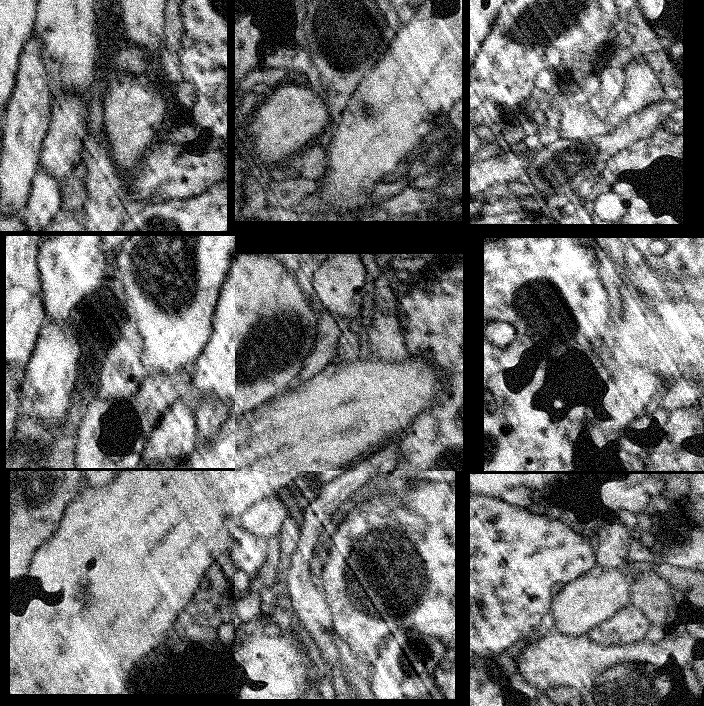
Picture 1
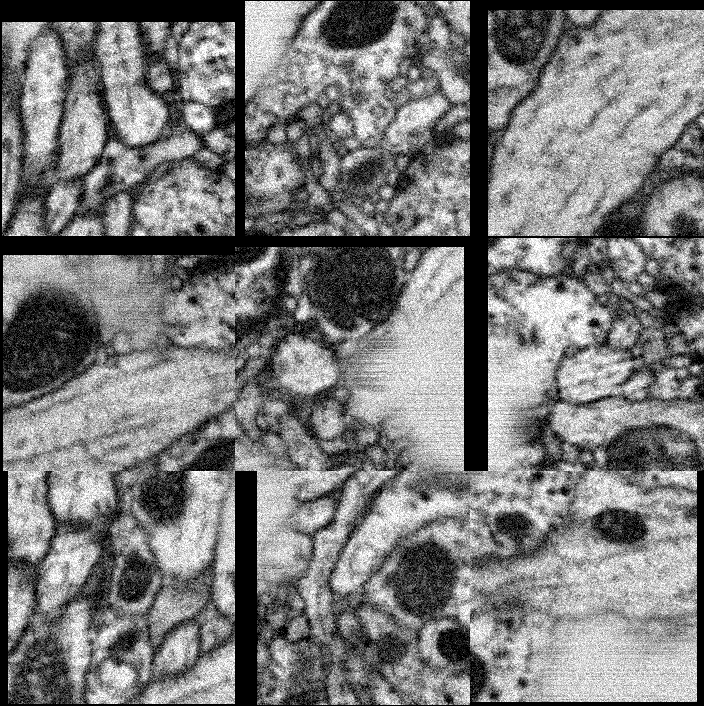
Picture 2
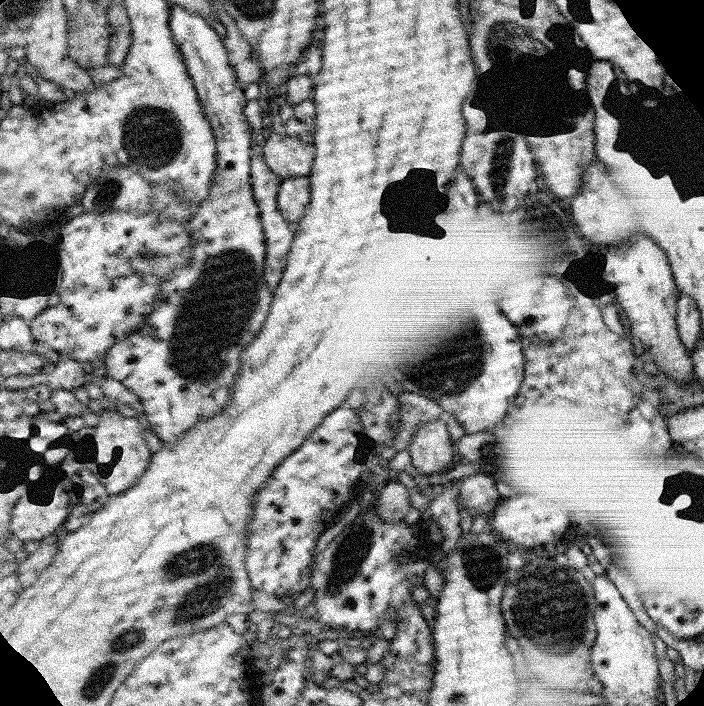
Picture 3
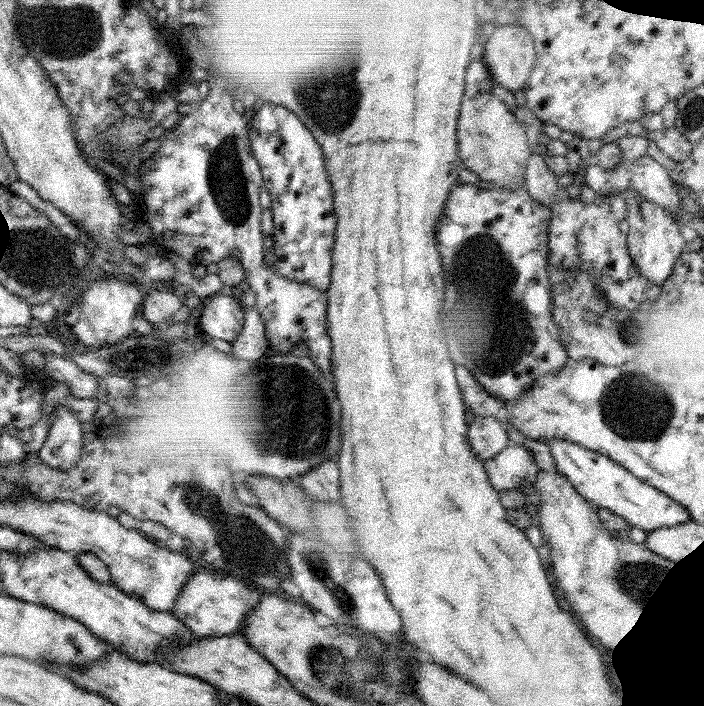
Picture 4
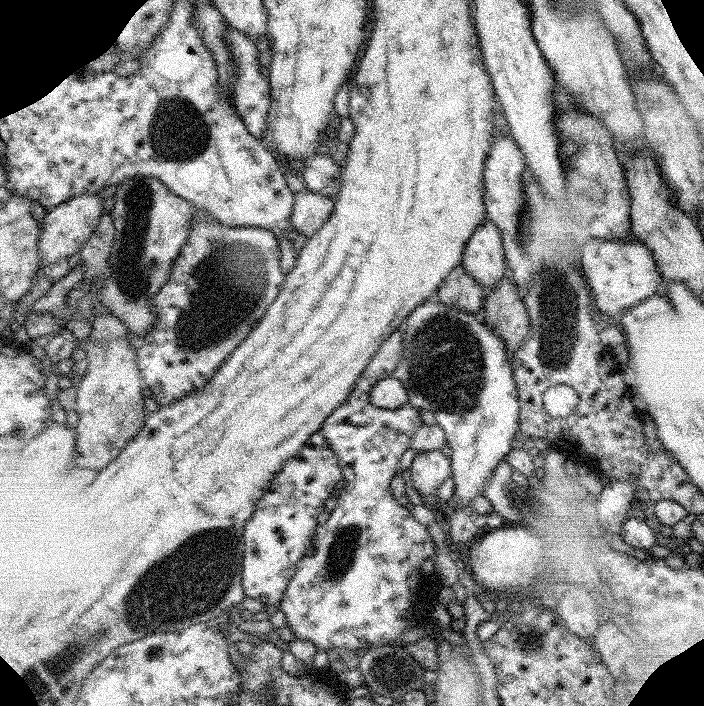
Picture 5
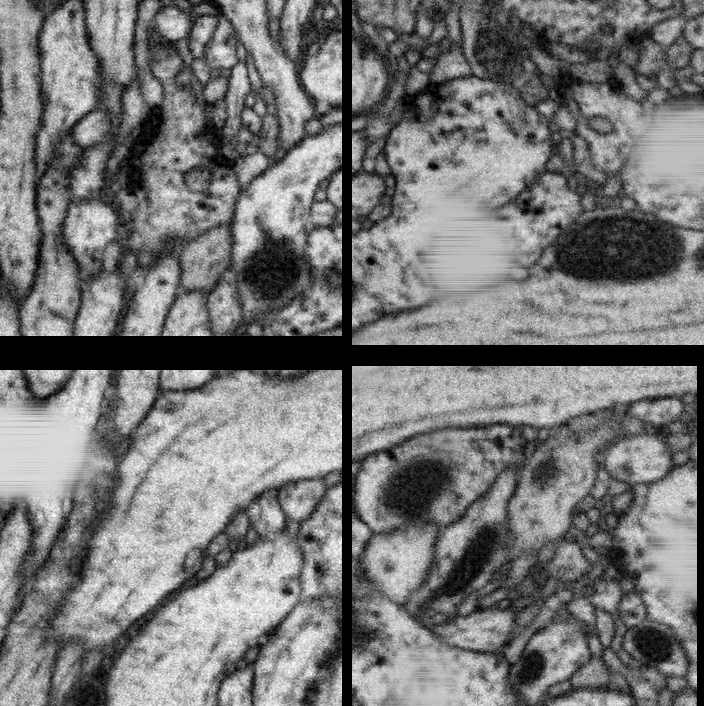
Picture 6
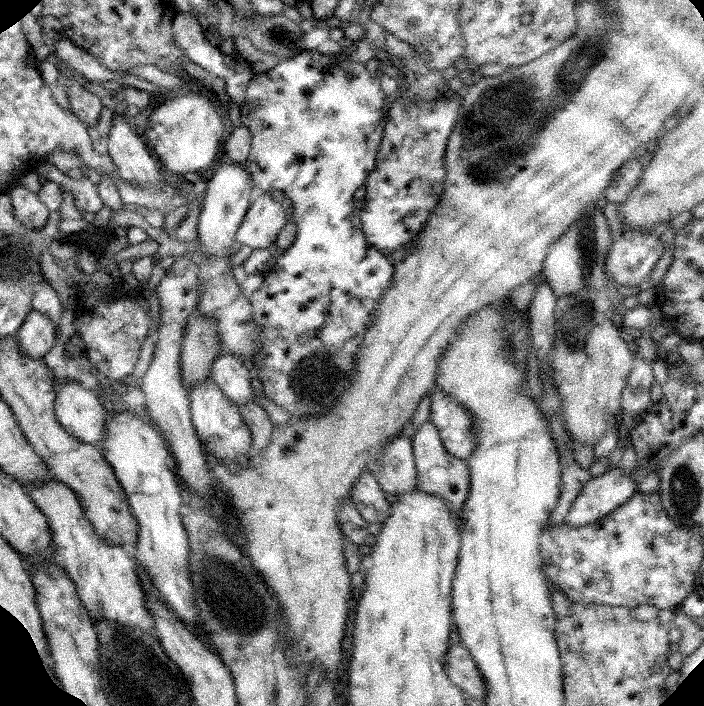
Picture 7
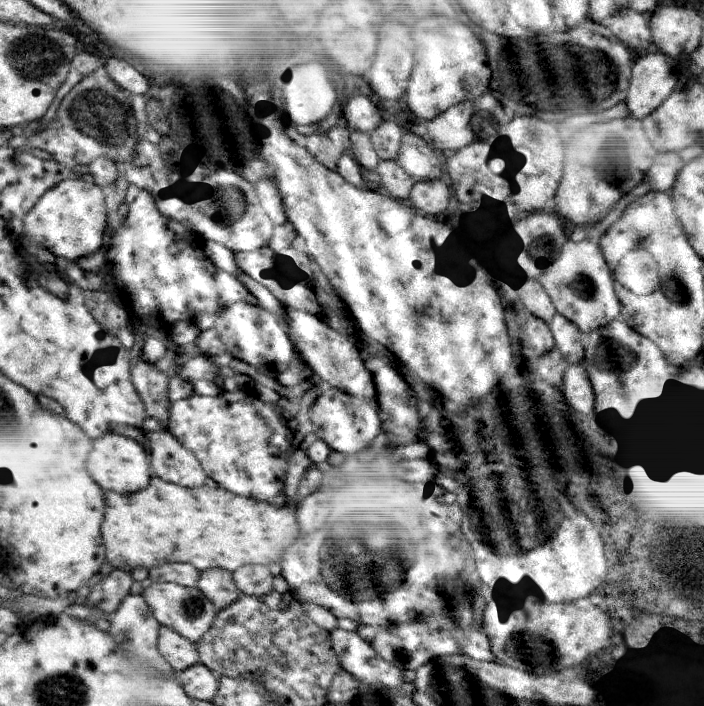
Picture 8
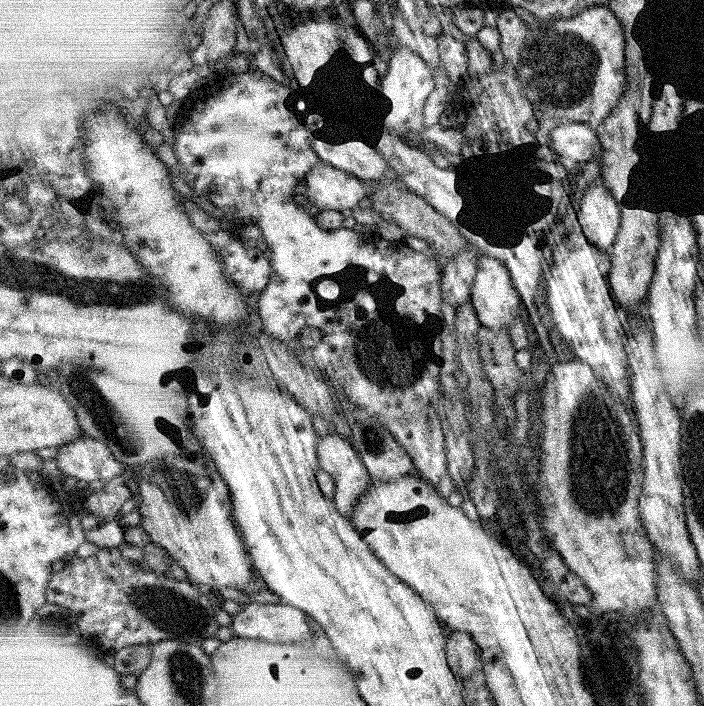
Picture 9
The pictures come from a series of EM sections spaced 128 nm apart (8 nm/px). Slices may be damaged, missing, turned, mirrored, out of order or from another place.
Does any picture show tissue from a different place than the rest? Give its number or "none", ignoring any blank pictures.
8

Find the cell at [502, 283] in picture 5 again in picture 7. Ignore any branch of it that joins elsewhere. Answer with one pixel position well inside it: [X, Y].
[202, 345]

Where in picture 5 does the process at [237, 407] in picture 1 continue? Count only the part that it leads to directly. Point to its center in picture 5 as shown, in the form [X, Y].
[454, 363]

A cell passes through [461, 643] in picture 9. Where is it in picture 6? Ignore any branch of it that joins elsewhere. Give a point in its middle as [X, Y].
[234, 700]

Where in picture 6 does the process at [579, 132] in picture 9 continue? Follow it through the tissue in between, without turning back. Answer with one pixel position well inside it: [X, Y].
[92, 130]

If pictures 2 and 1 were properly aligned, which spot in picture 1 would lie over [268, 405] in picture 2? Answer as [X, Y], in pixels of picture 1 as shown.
[267, 145]

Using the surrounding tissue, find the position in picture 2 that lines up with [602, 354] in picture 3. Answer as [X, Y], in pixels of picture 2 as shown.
[161, 215]

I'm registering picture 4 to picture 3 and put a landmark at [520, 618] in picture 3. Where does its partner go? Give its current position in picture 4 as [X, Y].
[60, 238]

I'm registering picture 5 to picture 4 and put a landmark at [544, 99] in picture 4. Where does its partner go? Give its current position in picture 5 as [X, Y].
[40, 416]

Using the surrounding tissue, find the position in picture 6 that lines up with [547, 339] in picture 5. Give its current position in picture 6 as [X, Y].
[173, 237]

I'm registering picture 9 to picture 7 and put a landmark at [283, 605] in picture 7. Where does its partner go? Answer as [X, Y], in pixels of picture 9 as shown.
[562, 508]

